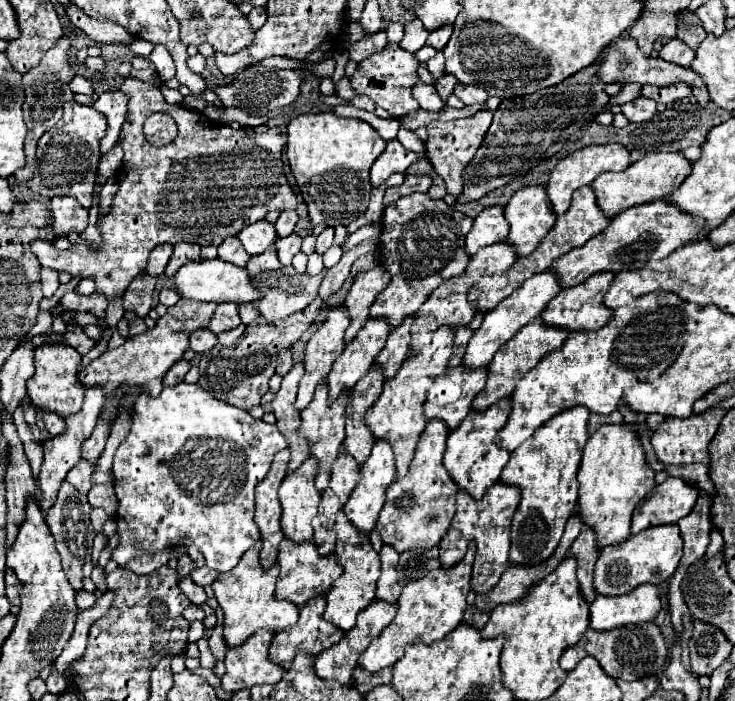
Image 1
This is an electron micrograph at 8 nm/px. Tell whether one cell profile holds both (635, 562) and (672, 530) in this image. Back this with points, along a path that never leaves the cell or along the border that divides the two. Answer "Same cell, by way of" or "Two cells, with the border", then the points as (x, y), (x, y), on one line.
Same cell, by way of (654, 548)

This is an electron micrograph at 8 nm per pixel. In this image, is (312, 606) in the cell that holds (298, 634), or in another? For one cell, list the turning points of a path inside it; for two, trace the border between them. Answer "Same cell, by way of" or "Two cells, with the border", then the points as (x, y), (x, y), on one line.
Same cell, by way of (311, 623)

